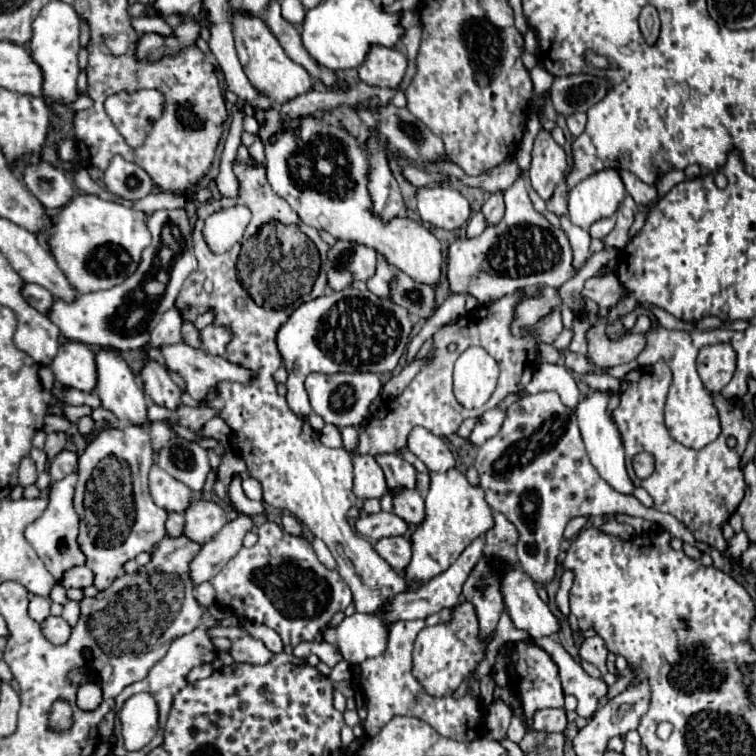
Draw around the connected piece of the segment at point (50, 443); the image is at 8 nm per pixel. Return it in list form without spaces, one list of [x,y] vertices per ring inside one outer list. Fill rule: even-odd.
[[[52,432],[52,434],[48,434],[48,440],[46,440],[46,446],[44,446],[44,452],[48,454],[48,458],[52,460],[58,452],[62,452],[64,450],[64,446],[66,446],[66,432]]]

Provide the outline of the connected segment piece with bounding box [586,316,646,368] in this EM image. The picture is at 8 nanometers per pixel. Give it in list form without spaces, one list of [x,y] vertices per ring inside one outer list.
[[[606,316],[592,318],[590,330],[586,332],[586,340],[588,340],[588,356],[600,368],[628,364],[636,360],[636,356],[646,346],[644,334],[628,332],[624,338],[618,338],[618,340],[608,338]]]

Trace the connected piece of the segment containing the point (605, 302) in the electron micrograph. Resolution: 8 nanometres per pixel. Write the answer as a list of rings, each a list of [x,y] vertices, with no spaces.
[[[613,273],[602,277],[596,276],[596,278],[586,280],[584,298],[594,300],[602,310],[608,310],[610,306],[626,298],[626,288],[618,280],[618,276]]]

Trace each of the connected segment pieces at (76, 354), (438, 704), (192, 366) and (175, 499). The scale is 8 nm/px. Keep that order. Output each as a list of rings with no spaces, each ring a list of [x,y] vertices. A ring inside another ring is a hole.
[[[64,340],[50,366],[56,380],[68,388],[92,392],[96,386],[94,350],[82,342]]]
[[[446,608],[428,618],[398,620],[390,624],[388,646],[380,656],[368,658],[366,662],[352,666],[360,694],[366,700],[366,710],[368,710],[368,718],[364,722],[366,736],[378,734],[384,728],[384,724],[388,724],[394,716],[402,714],[402,716],[416,716],[428,722],[436,732],[452,740],[476,740],[478,738],[478,726],[484,722],[484,712],[480,706],[480,698],[476,698],[472,690],[466,690],[462,698],[454,698],[452,694],[436,698],[436,696],[430,696],[426,690],[422,690],[422,684],[412,674],[412,646],[414,646],[418,632],[426,626],[450,622],[450,618],[452,618],[452,610]]]
[[[178,342],[174,346],[160,346],[160,352],[166,360],[166,366],[170,372],[178,374],[184,382],[186,382],[186,390],[188,394],[194,398],[194,400],[202,400],[208,392],[208,388],[216,386],[218,382],[222,380],[232,380],[232,382],[248,382],[252,378],[252,372],[242,368],[242,366],[236,366],[236,364],[230,364],[228,360],[220,358],[220,356],[212,356],[210,352],[202,350],[202,348],[192,348],[188,346],[186,342]]]
[[[158,464],[150,470],[150,494],[152,500],[168,512],[184,512],[194,500],[192,490],[166,474]]]

